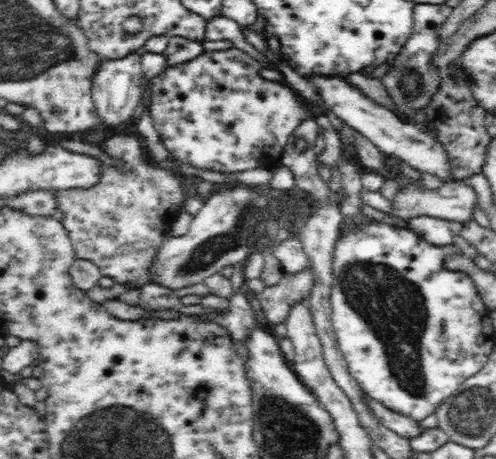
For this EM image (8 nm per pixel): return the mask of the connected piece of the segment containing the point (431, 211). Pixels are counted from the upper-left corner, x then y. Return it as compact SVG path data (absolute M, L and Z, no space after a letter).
M418 181L400 187L393 200L394 208L392 208L390 214L392 217L401 218L406 222L418 216L430 216L448 222L456 221L464 224L474 221L473 210L476 207L480 207L476 191L463 181L448 181L436 190L426 189L426 187Z

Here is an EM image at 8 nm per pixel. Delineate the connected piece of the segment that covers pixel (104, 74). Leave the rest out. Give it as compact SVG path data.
M136 52L126 55L116 61L102 61L99 64L92 84L92 101L100 115L102 126L118 128L120 124L130 121L138 102L143 98L144 77L141 68L141 56Z

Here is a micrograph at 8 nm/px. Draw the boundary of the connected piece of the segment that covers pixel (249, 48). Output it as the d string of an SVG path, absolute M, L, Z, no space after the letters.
M224 15L214 16L206 23L205 40L216 42L216 40L229 40L234 47L252 56L264 69L275 69L273 62L268 60L262 52L257 50L242 34L242 27L231 18Z

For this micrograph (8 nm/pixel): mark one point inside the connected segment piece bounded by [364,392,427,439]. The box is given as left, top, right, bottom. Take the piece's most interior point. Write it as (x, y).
(407, 428)

